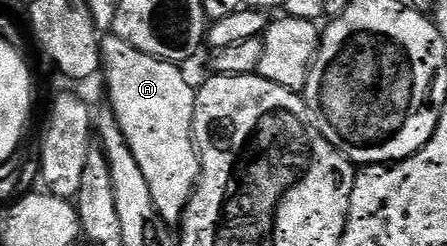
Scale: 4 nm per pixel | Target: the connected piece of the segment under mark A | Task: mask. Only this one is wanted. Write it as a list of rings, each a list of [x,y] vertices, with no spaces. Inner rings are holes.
[[[111,33],[100,40],[100,62],[108,82],[110,110],[130,145],[130,153],[134,153],[134,161],[138,161],[138,169],[142,169],[142,177],[146,177],[146,185],[150,185],[154,209],[164,223],[179,224],[200,178],[200,156],[192,138],[197,88],[188,84],[177,64],[142,53]]]

